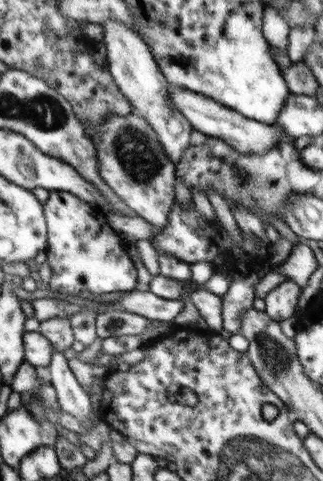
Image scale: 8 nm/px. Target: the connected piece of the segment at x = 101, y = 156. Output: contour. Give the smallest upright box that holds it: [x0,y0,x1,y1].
[88,113,176,228]

